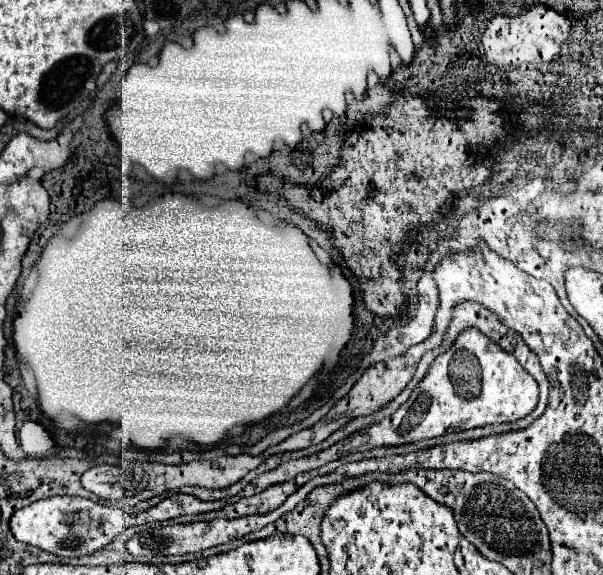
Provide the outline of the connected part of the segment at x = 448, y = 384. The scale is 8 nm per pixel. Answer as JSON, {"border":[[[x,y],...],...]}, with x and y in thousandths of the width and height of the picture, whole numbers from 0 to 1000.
{"border":[[[778,570],[761,581],[755,598],[728,619],[715,643],[708,647],[705,661],[688,675],[682,692],[648,723],[638,727],[629,737],[619,737],[605,751],[592,751],[579,758],[569,769],[552,772],[549,779],[516,790],[509,797],[496,800],[479,800],[439,824],[430,824],[420,838],[413,838],[390,866],[380,866],[373,873],[333,873],[317,859],[287,859],[284,866],[274,866],[264,873],[254,887],[240,890],[244,908],[270,908],[280,901],[294,901],[303,894],[340,894],[370,883],[373,877],[386,877],[396,866],[413,866],[420,859],[436,856],[446,845],[469,842],[486,835],[499,821],[512,821],[519,814],[532,814],[536,807],[566,797],[569,790],[579,786],[605,786],[619,779],[648,779],[648,776],[668,776],[668,772],[685,772],[705,762],[731,758],[748,748],[778,748],[778,744],[794,744],[794,741],[811,741],[824,734],[854,734],[871,727],[894,699],[894,671],[887,657],[854,626],[854,619],[834,612],[814,588],[798,581],[788,570]]]}

